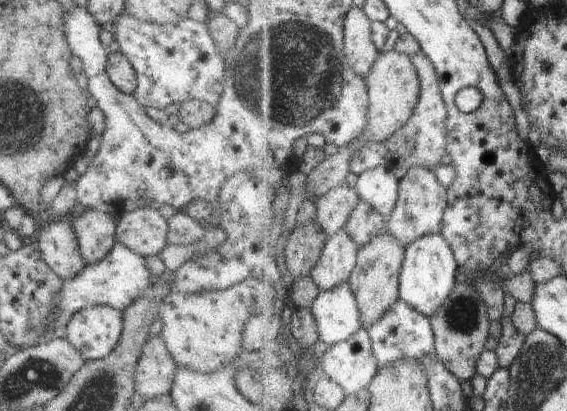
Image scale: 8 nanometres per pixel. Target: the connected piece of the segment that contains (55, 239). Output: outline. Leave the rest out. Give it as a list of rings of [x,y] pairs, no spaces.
[[[51,217],[34,242],[39,245],[45,264],[62,281],[77,276],[83,270],[85,263],[81,258],[70,218]]]

